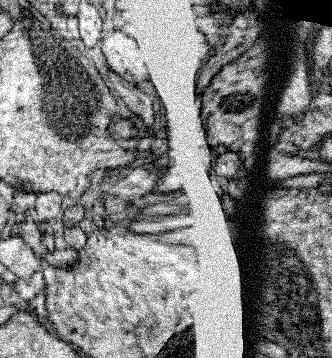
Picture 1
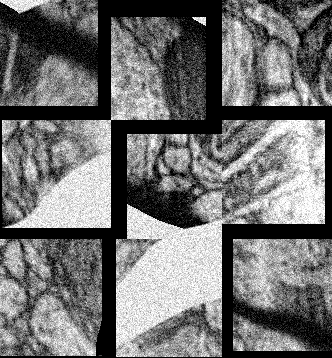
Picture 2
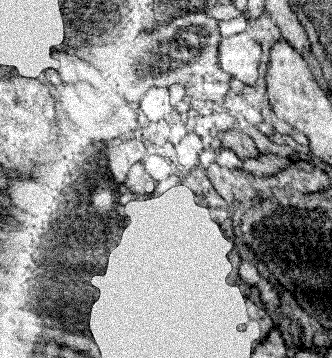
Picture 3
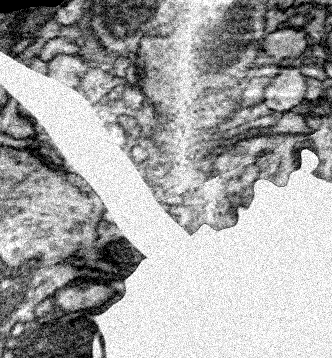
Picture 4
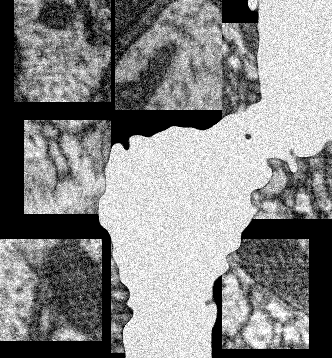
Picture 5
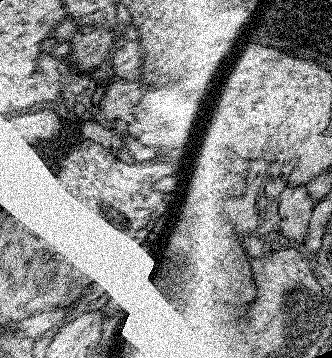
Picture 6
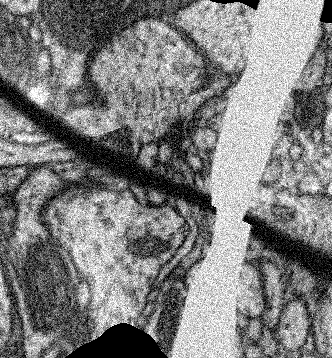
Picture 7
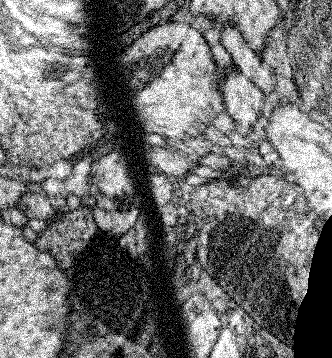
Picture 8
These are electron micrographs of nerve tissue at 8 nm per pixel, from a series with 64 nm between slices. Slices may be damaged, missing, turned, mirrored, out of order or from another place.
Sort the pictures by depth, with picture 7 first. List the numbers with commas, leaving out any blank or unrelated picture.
7, 4, 1, 6, 5, 8, 2, 3

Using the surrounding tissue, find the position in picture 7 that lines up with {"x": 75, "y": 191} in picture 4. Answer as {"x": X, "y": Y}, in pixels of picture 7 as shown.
{"x": 179, "y": 128}

